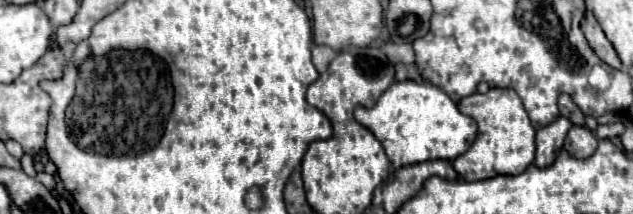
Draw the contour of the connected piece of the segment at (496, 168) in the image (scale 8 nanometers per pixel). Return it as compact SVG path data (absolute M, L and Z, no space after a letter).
M490 88L486 94L470 94L458 102L458 110L478 124L478 138L470 150L452 160L454 170L468 182L494 178L494 174L522 174L534 162L536 130L522 100L510 88Z

